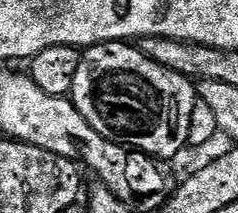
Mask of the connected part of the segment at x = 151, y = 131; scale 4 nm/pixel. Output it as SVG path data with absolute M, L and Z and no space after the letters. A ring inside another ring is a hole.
M106 41L100 45L86 46L82 50L69 96L89 127L105 139L118 141L121 145L160 159L172 159L182 149L188 148L189 118L193 115L197 100L197 89L192 78L177 75L177 71L169 71L161 67L161 63L153 63L153 59L146 57L134 44Z

